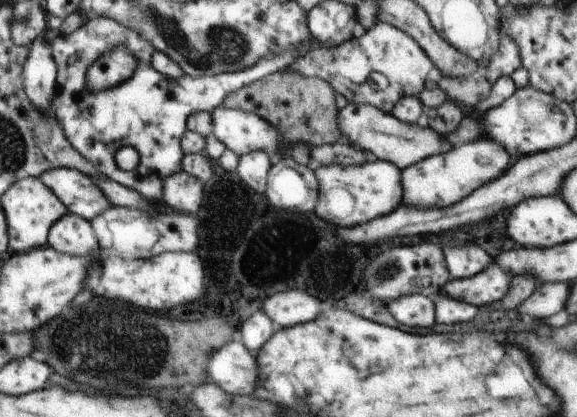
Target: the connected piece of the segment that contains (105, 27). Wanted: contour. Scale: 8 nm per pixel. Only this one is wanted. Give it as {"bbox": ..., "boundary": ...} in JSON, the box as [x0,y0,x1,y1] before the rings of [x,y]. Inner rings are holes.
{"bbox":[49,18,322,209],"boundary":[[[112,18],[106,20],[96,19],[84,24],[80,29],[71,34],[59,31],[49,42],[52,46],[54,61],[57,63],[57,88],[51,101],[51,109],[53,110],[54,117],[58,118],[61,122],[61,128],[64,130],[65,136],[69,138],[69,142],[91,164],[97,165],[97,168],[101,170],[104,177],[135,189],[144,197],[152,200],[153,205],[158,205],[161,209],[163,208],[164,181],[168,177],[182,171],[182,161],[186,153],[181,145],[181,140],[184,139],[185,131],[187,130],[188,116],[194,112],[213,112],[218,106],[223,105],[223,101],[231,93],[274,72],[283,71],[290,67],[296,58],[303,57],[308,50],[316,46],[322,46],[320,43],[313,41],[308,48],[286,50],[274,56],[263,58],[256,62],[254,66],[245,70],[201,78],[184,74],[178,79],[171,80],[153,66],[152,57],[156,49],[154,49],[146,37],[142,37],[137,31],[127,28]],[[112,48],[124,48],[126,51],[129,51],[136,58],[136,69],[122,83],[108,89],[91,92],[88,89],[86,79],[88,68]],[[124,146],[136,149],[140,158],[137,167],[132,171],[122,170],[114,159],[116,151]]]}

